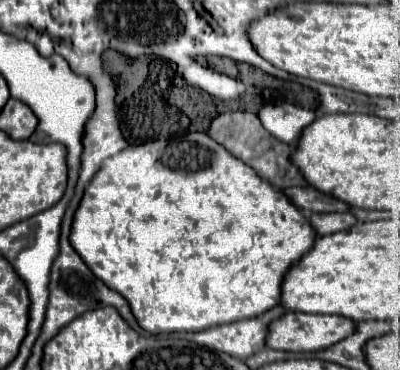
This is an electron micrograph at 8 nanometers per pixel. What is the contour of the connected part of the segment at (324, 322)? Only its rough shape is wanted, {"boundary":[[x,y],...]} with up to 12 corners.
{"boundary":[[286,313],[268,347],[322,351],[356,331],[336,315]]}

